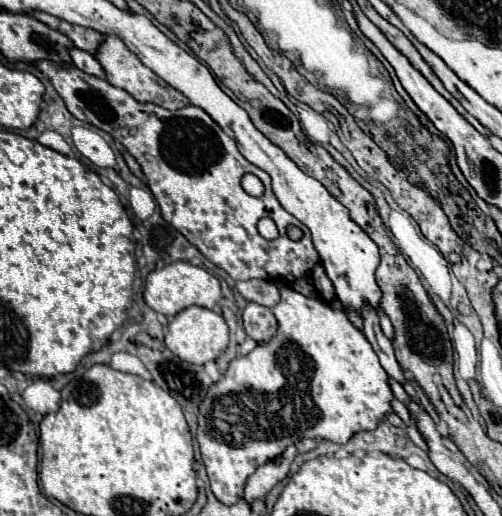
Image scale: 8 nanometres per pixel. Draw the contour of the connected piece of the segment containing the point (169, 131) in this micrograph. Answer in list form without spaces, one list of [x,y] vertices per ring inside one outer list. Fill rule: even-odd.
[[[41,59],[35,61],[35,65],[39,67],[39,71],[43,75],[49,77],[49,81],[53,83],[55,91],[63,97],[69,113],[73,117],[77,117],[79,121],[87,121],[95,127],[99,127],[101,131],[109,133],[111,137],[115,137],[117,141],[121,141],[125,145],[125,149],[137,159],[137,163],[141,165],[147,185],[151,189],[151,193],[155,195],[155,201],[161,207],[163,219],[167,223],[171,223],[177,231],[181,231],[181,235],[185,235],[185,239],[189,239],[189,243],[193,243],[209,261],[213,261],[217,267],[221,267],[225,273],[229,273],[235,281],[239,279],[287,279],[287,285],[291,285],[295,291],[319,299],[323,303],[329,303],[335,297],[333,291],[333,283],[329,281],[329,277],[325,275],[325,269],[321,267],[319,255],[311,243],[311,235],[309,229],[293,219],[293,215],[289,215],[277,201],[277,197],[271,191],[271,179],[265,171],[261,171],[259,167],[253,167],[239,151],[237,145],[233,143],[233,139],[229,135],[225,135],[221,131],[221,127],[217,127],[217,123],[213,123],[213,119],[209,119],[209,115],[195,105],[187,105],[183,109],[177,111],[169,111],[163,109],[155,103],[139,103],[135,101],[127,91],[113,87],[111,83],[107,83],[101,77],[83,73],[81,69],[77,69],[75,65],[69,63],[53,63],[49,59]],[[245,173],[253,173],[257,175],[263,185],[265,185],[265,193],[261,197],[251,197],[243,191],[241,187],[241,177]],[[261,217],[269,217],[275,221],[277,229],[279,229],[279,237],[273,241],[267,241],[265,237],[259,235],[257,231],[257,221]],[[289,225],[297,225],[303,231],[303,239],[301,241],[291,241],[287,237],[287,227]]]

